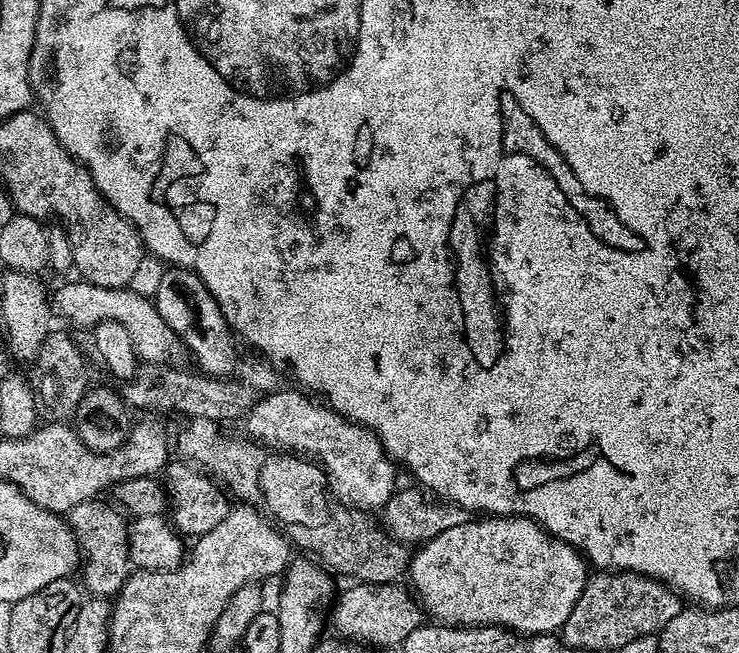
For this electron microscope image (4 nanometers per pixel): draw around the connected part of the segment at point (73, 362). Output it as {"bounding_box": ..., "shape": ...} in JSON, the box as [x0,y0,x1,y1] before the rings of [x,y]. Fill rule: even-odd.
{"bounding_box":[28,331,91,423],"shape":[[[51,331],[44,340],[28,376],[29,387],[35,394],[37,417],[43,423],[65,423],[78,411],[91,382],[90,370],[81,350],[64,332]]]}

